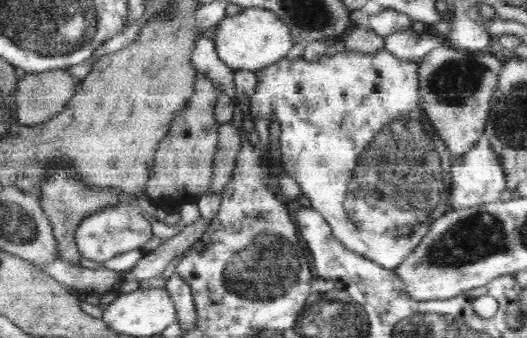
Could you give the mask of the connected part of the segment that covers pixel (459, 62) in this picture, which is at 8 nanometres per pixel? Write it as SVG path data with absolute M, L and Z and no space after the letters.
M448 44L435 47L418 63L419 104L449 153L467 153L481 139L503 63L504 56L489 51L455 50Z

